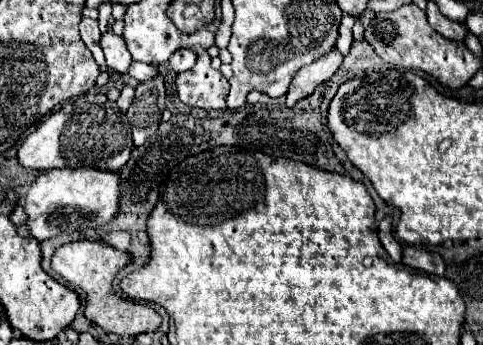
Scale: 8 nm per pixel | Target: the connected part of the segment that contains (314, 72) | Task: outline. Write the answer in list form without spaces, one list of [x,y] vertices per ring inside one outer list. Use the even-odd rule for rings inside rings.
[[[334,48],[334,52],[328,52],[326,56],[322,56],[322,60],[316,60],[314,64],[300,68],[290,84],[288,94],[286,94],[286,106],[294,108],[296,102],[310,96],[316,90],[316,86],[324,84],[326,80],[330,80],[336,74],[340,64],[342,64],[342,56]]]

